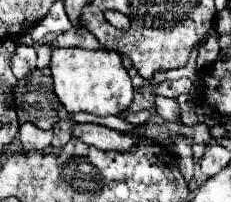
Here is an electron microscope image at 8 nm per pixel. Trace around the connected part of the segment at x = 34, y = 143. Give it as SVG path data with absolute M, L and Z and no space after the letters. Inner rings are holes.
M34 123L20 125L20 141L24 151L42 151L52 141L52 131L42 131Z

